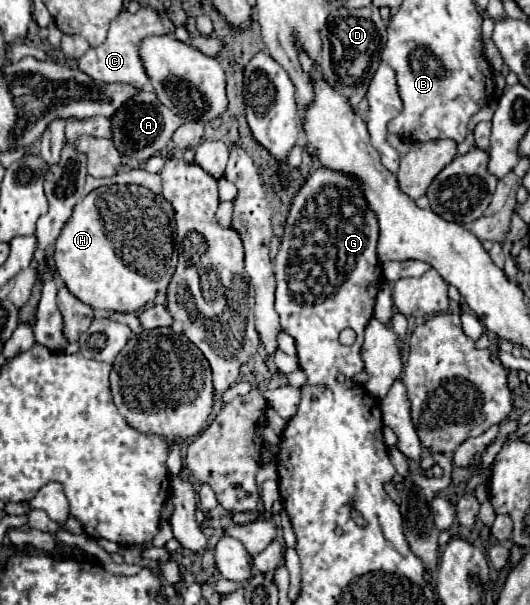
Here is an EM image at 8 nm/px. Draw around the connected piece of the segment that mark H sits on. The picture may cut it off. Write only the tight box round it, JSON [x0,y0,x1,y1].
[55,185,177,313]

